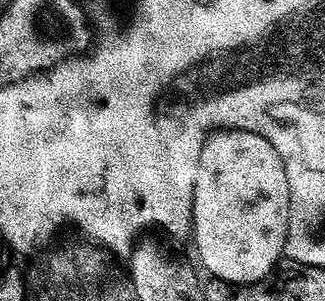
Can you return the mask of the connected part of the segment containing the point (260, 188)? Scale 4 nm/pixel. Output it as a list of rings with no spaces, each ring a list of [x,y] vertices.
[[[221,127],[205,139],[198,158],[190,236],[196,239],[196,252],[209,277],[242,285],[266,280],[273,275],[275,268],[272,267],[284,256],[290,209],[292,203],[284,163],[278,158],[278,150],[274,150],[266,138],[241,128]]]

